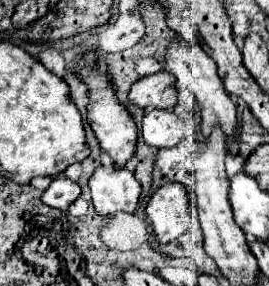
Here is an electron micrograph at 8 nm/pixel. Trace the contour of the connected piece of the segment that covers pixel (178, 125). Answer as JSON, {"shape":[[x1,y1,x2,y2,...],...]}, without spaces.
{"shape":[[148,110,142,120,142,138,154,148,172,148,180,142,184,122,168,110]]}

